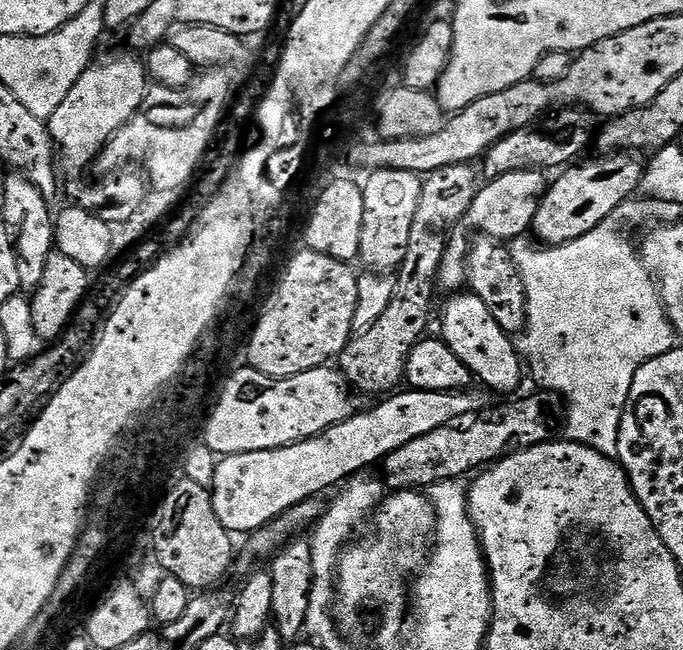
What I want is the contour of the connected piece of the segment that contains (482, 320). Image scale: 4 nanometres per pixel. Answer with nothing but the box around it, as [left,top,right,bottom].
[438,290,526,392]

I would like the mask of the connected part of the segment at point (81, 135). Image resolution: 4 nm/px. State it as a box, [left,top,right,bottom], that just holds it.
[46,51,150,194]

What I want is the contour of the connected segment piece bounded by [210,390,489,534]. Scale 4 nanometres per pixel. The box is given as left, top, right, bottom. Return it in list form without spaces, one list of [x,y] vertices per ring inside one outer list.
[[[400,390],[387,398],[381,399],[377,408],[369,412],[357,411],[355,416],[346,422],[330,426],[322,434],[309,440],[303,440],[290,446],[282,446],[278,450],[254,450],[250,454],[234,454],[223,457],[216,465],[214,482],[211,486],[214,514],[218,514],[218,522],[226,526],[226,530],[233,534],[251,534],[266,526],[274,518],[278,518],[286,510],[298,506],[298,502],[306,502],[319,497],[320,492],[327,488],[335,489],[363,473],[371,464],[379,465],[387,456],[394,454],[406,442],[414,442],[414,438],[422,438],[422,434],[430,434],[442,426],[451,424],[466,415],[477,415],[489,407],[483,391],[457,390],[455,392],[435,392],[434,390]]]

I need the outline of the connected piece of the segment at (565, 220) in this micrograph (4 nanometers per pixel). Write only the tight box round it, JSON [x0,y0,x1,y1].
[531,152,645,245]

